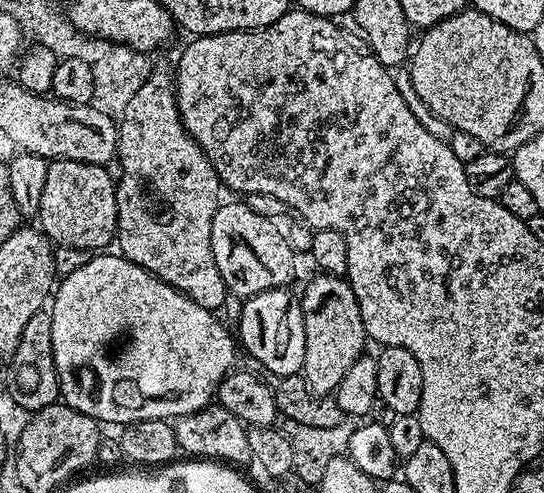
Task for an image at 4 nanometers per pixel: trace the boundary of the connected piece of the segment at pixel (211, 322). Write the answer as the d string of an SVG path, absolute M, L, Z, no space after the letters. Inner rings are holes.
M94 254L91 255L91 258L87 264L80 266L80 270L75 270L72 274L61 277L60 283L57 285L56 291L52 296L52 303L49 305L48 311L50 317L52 318L52 350L54 351L54 361L56 362L56 370L58 371L58 390L61 396L61 399L65 403L69 404L71 408L80 410L84 414L88 414L92 419L101 422L103 425L106 424L118 424L117 426L125 426L136 422L137 420L169 420L173 421L179 416L184 414L192 414L196 410L205 408L207 404L211 403L215 399L216 393L218 391L218 383L228 375L232 369L235 367L234 364L234 344L236 348L236 340L232 335L231 329L230 332L217 320L215 313L209 308L204 306L196 306L196 302L192 302L188 297L186 297L182 292L176 291L172 286L168 286L160 278L156 278L148 270L144 270L140 266L136 266L132 261L126 259L125 256L121 254L113 254L114 256L106 256L110 254Z

